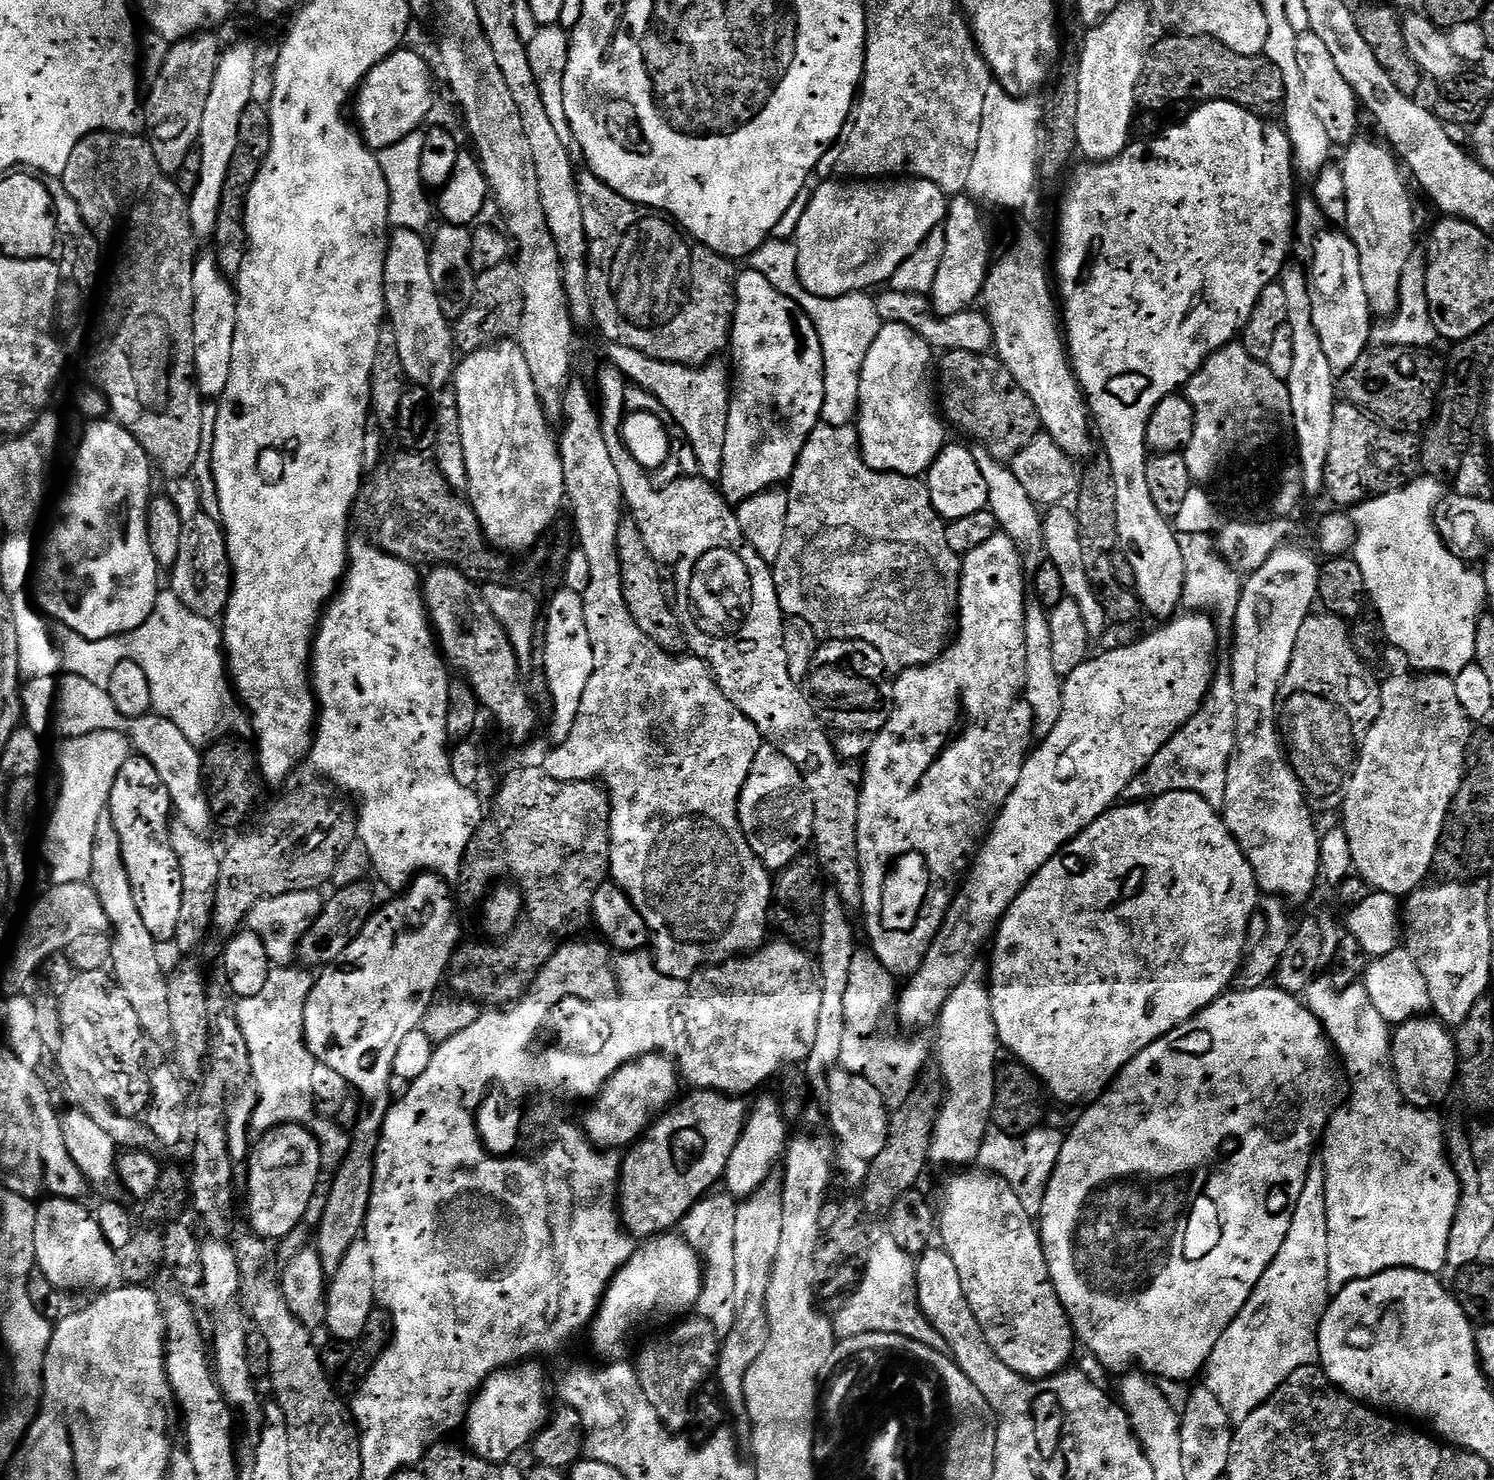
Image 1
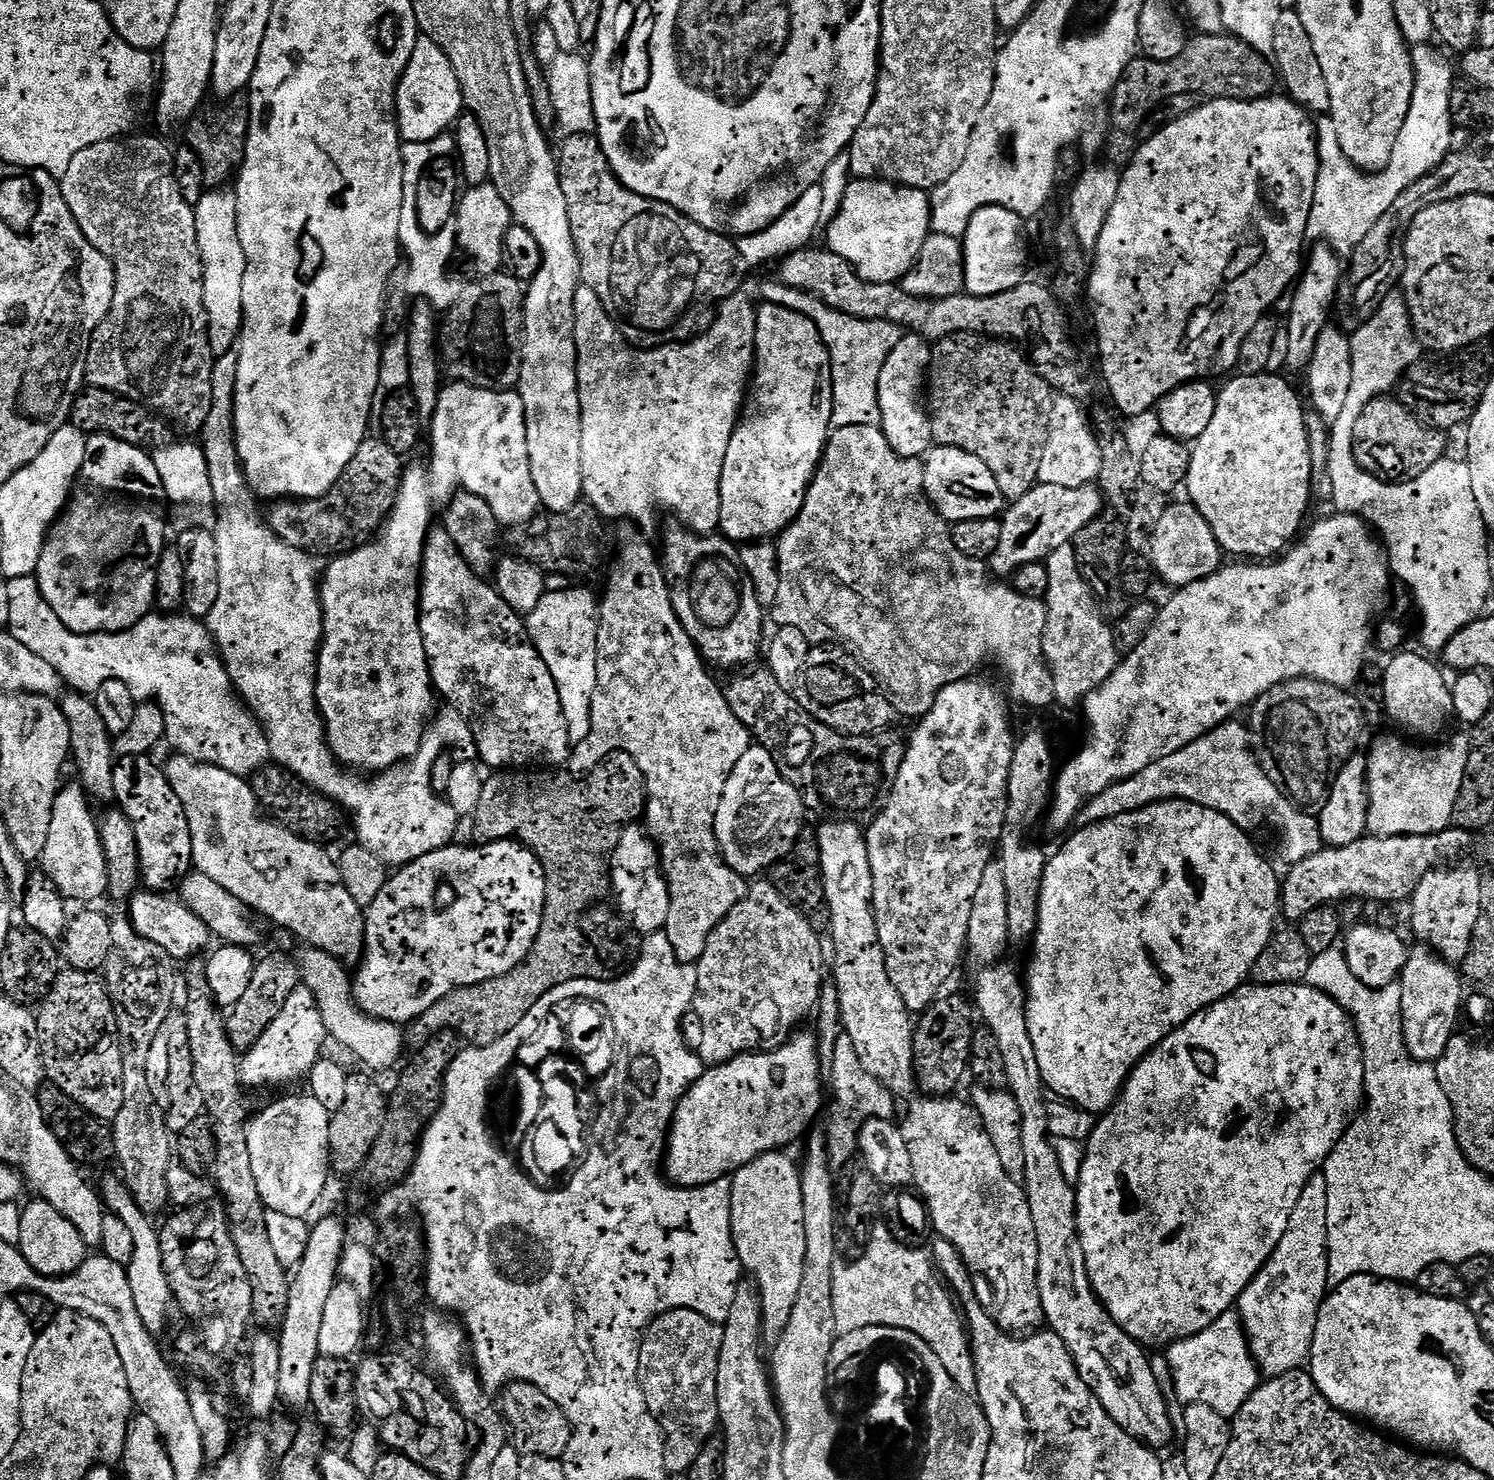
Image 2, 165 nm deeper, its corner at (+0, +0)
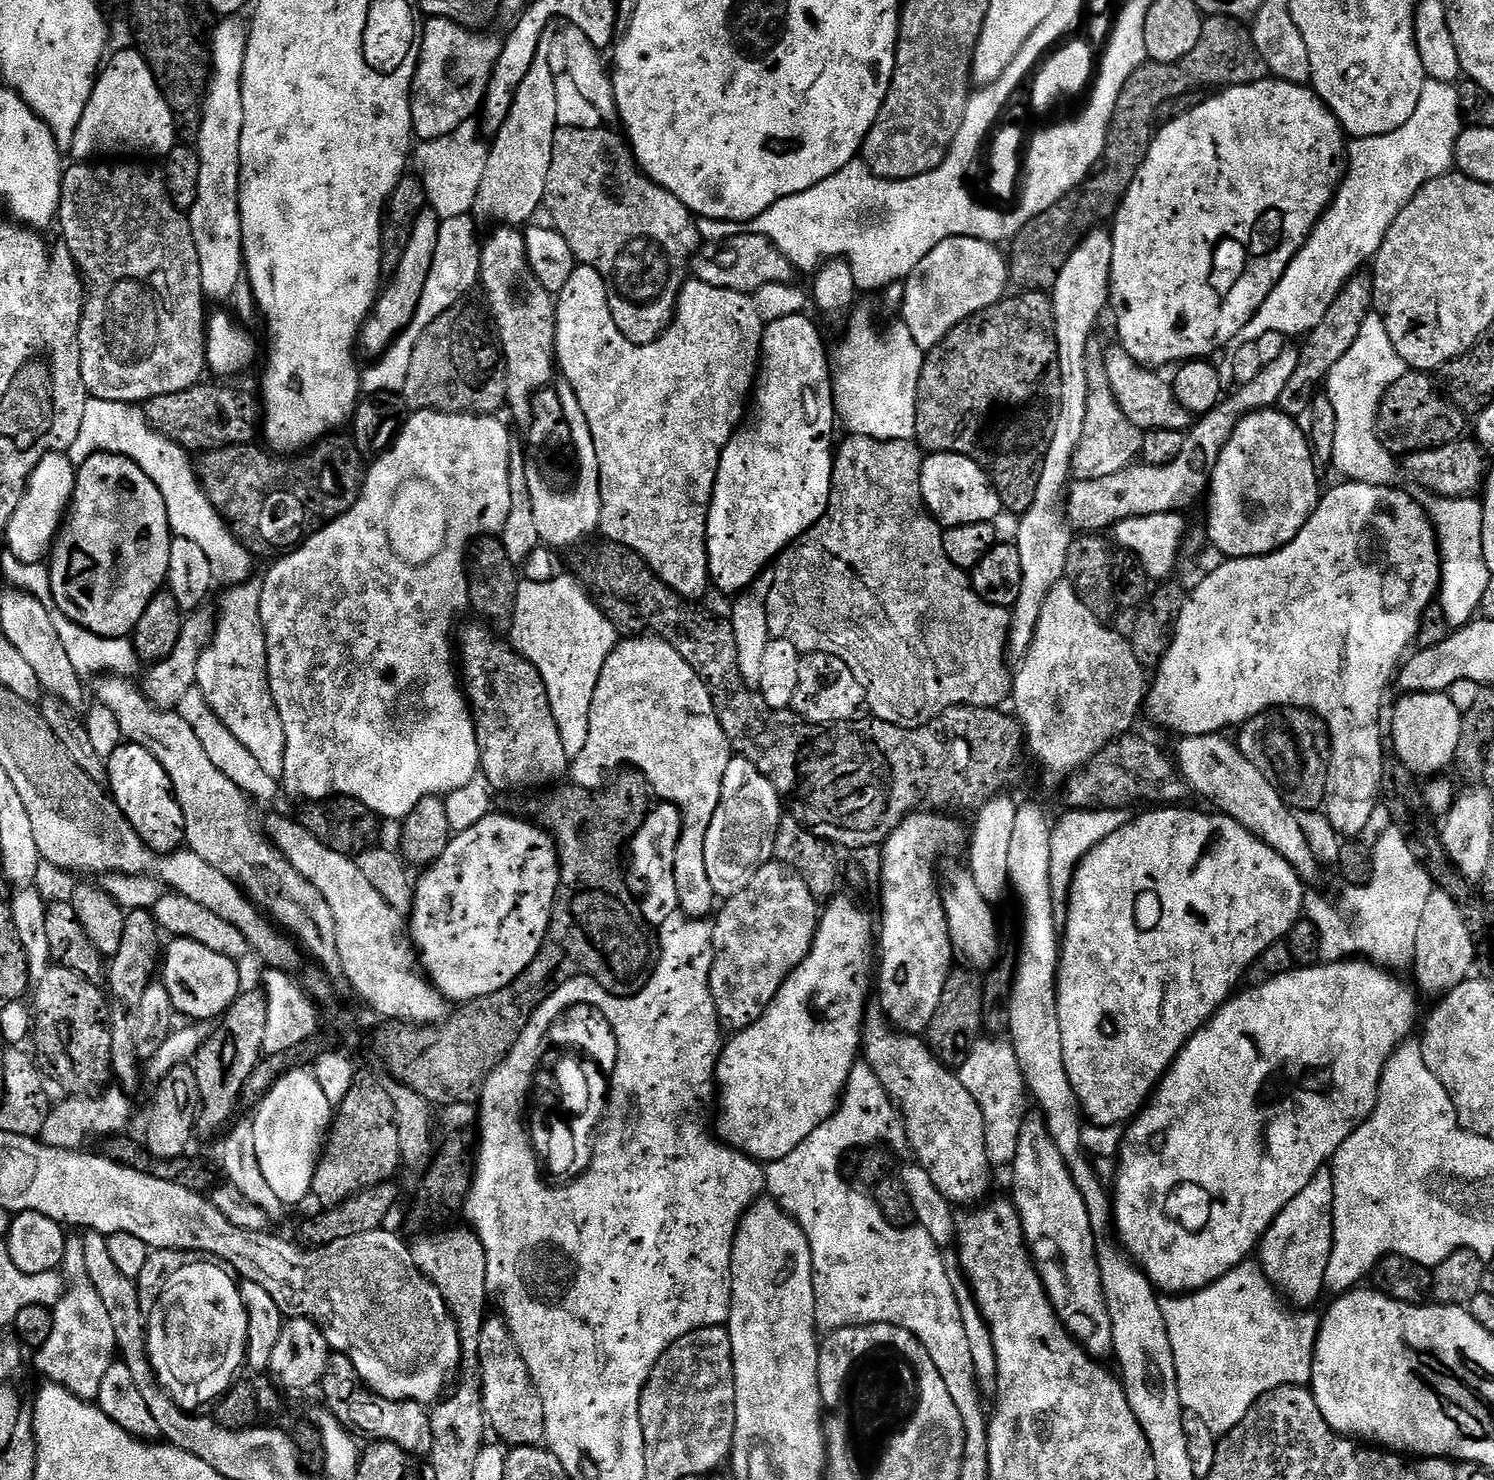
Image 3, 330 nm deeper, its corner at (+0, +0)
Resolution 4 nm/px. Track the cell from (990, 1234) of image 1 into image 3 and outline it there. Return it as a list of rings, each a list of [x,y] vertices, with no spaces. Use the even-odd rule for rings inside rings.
[[[878,1006],[869,1007],[864,1014],[862,1056],[881,1080],[889,1099],[898,1109],[902,1124],[904,1120],[904,1132],[908,1135],[908,1144],[912,1147],[913,1154],[916,1155],[913,1156],[915,1163],[924,1168],[926,1174],[930,1174],[930,1182],[934,1182],[934,1186],[938,1186],[940,1193],[953,1205],[972,1206],[983,1201],[984,1191],[988,1188],[990,1163],[987,1158],[982,1111],[970,1091],[966,1090],[966,1086],[959,1080],[957,1073],[941,1064],[919,1035],[893,1028],[888,1022],[888,1017]]]

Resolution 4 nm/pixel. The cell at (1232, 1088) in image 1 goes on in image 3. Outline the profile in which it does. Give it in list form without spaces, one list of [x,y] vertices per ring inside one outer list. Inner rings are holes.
[[[1360,958],[1293,967],[1292,971],[1270,982],[1249,987],[1249,992],[1241,991],[1233,995],[1208,1023],[1200,1025],[1184,1049],[1176,1055],[1176,1061],[1168,1067],[1151,1100],[1127,1125],[1118,1153],[1112,1205],[1114,1232],[1119,1243],[1161,1293],[1196,1292],[1247,1261],[1257,1251],[1266,1230],[1284,1209],[1286,1202],[1290,1202],[1290,1198],[1294,1198],[1306,1182],[1310,1182],[1310,1178],[1314,1178],[1314,1174],[1331,1161],[1342,1142],[1372,1115],[1376,1099],[1380,1097],[1380,1079],[1386,1062],[1391,1058],[1392,1051],[1413,1035],[1412,1023],[1416,1020],[1417,993],[1411,987],[1403,988],[1392,976],[1395,975],[1391,971]]]

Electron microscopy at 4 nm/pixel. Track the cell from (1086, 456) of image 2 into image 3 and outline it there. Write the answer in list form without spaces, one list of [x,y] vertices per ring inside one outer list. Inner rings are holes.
[[[1093,367],[1089,371],[1088,382],[1086,420],[1082,426],[1082,434],[1078,438],[1078,446],[1072,455],[1072,476],[1076,480],[1110,478],[1110,474],[1118,474],[1118,470],[1127,468],[1139,457],[1140,447],[1144,441],[1144,433],[1138,426],[1134,426],[1134,422],[1130,422],[1116,405],[1103,367]]]

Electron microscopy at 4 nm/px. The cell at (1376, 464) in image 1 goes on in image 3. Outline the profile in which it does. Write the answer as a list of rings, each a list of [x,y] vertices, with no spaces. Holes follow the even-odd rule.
[[[1405,371],[1398,382],[1386,390],[1376,411],[1376,433],[1382,446],[1393,456],[1403,458],[1412,452],[1425,452],[1449,444],[1465,435],[1465,413],[1436,389],[1433,377],[1427,372]]]

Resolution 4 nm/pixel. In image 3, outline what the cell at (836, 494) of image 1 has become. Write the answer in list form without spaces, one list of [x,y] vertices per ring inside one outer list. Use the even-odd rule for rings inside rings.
[[[851,434],[845,437],[841,444],[839,441],[832,458],[832,489],[826,514],[822,514],[820,521],[809,532],[804,532],[797,540],[793,540],[775,561],[774,586],[766,601],[768,625],[773,640],[794,642],[794,646],[802,654],[821,652],[842,658],[842,662],[850,666],[850,674],[858,678],[862,690],[866,690],[868,712],[875,719],[890,722],[894,726],[921,728],[947,708],[959,704],[965,708],[1000,708],[1012,691],[1013,673],[1008,672],[1008,664],[1004,661],[1004,656],[1009,655],[1008,631],[1012,628],[1012,613],[1007,608],[999,608],[983,600],[973,590],[969,573],[954,566],[954,562],[946,558],[944,528],[924,504],[924,495],[920,489],[920,475],[925,462],[920,445],[910,440],[875,440]]]

